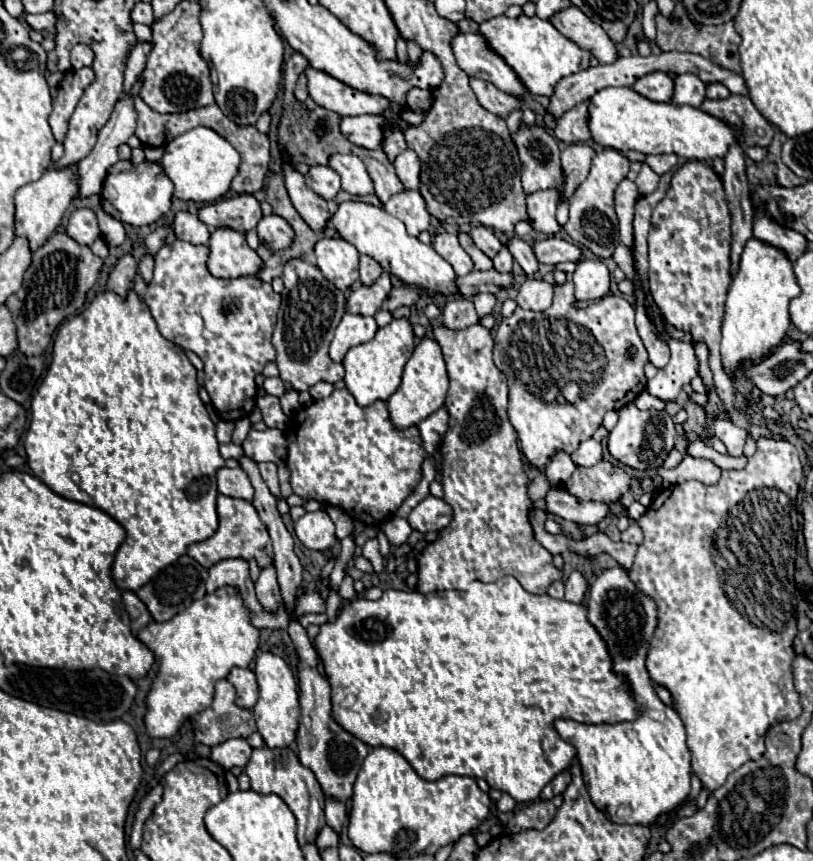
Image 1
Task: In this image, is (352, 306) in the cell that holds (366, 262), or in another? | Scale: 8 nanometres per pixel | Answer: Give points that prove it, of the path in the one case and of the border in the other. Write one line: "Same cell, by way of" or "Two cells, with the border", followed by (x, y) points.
Two cells, with the border (363, 286), (370, 287), (371, 285), (373, 285), (373, 283), (375, 283), (375, 281), (377, 281), (379, 277), (381, 277), (381, 275), (384, 272)

